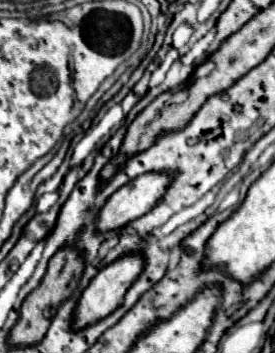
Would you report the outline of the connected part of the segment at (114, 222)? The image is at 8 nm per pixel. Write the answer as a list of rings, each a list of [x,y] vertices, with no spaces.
[[[145,173],[123,185],[119,191],[115,191],[99,215],[99,229],[101,231],[113,231],[125,227],[129,221],[145,215],[161,197],[165,195],[165,189],[169,187],[169,181],[173,181],[173,173]]]

